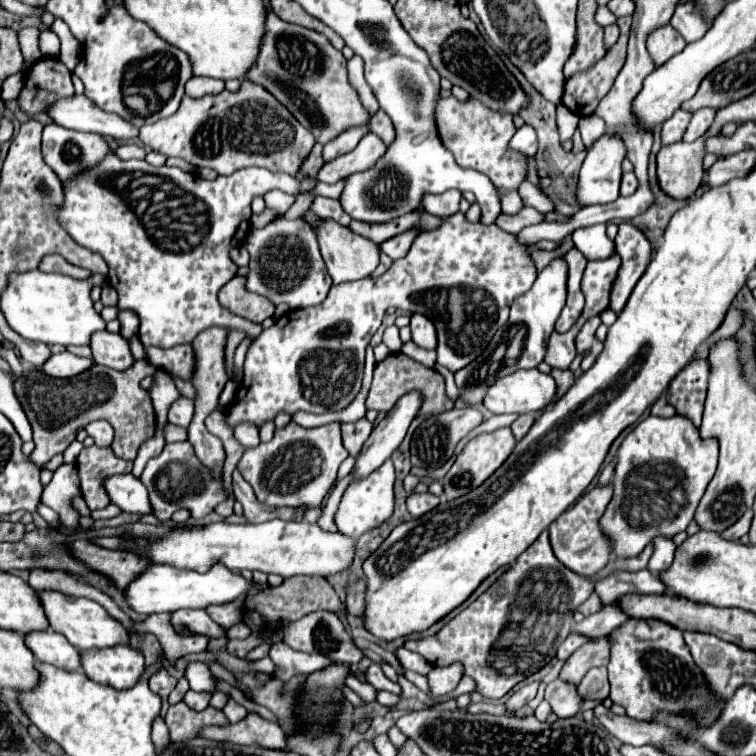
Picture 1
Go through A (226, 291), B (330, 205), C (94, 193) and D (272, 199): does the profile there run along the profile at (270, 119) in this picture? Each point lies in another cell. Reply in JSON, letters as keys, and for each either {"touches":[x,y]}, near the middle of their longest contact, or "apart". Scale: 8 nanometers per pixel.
{"A":"apart","B":"apart","C":{"touches":[261,167]},"D":"apart"}

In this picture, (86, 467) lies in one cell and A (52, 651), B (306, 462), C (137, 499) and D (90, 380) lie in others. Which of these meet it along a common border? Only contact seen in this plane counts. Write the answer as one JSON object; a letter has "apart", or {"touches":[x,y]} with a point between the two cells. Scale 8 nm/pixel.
{"A":"apart","B":"apart","C":{"touches":[109,476]},"D":{"touches":[123,458]}}

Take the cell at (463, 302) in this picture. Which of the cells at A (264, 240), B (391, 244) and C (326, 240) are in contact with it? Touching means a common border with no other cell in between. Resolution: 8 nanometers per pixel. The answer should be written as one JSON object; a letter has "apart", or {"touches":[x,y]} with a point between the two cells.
{"A":{"touches":[313,305]},"B":{"touches":[409,248]},"C":{"touches":[351,280]}}

